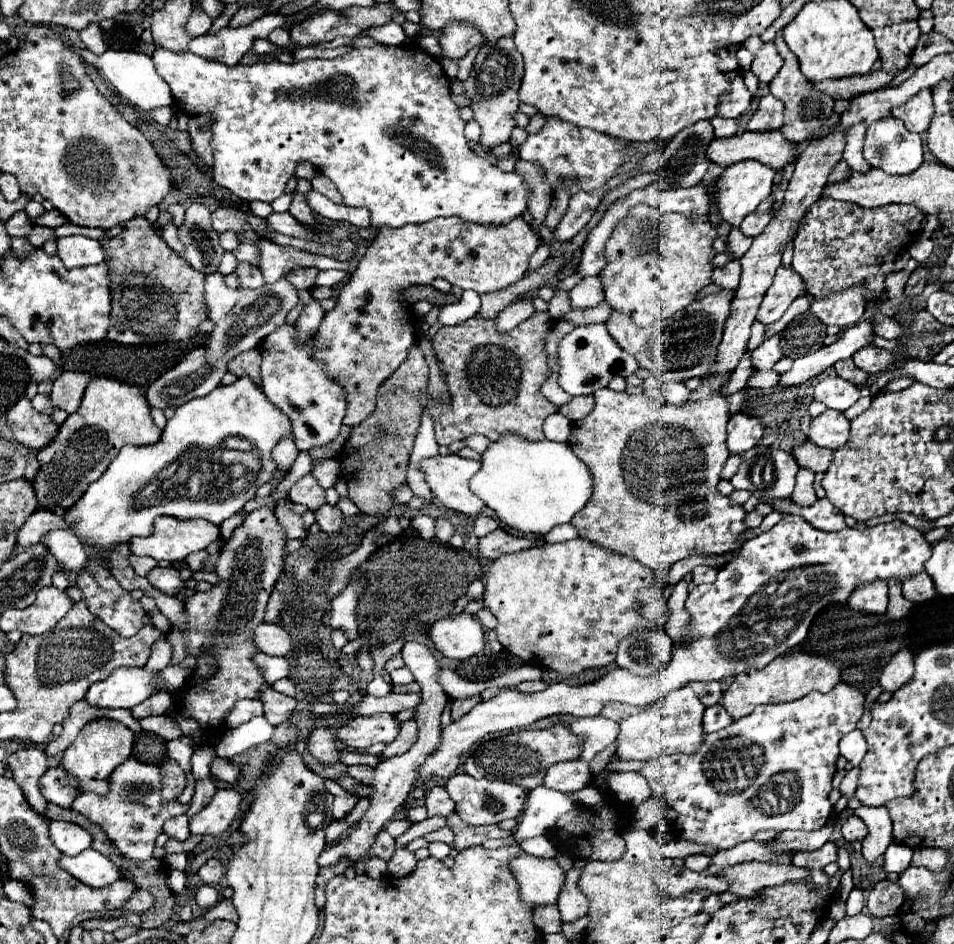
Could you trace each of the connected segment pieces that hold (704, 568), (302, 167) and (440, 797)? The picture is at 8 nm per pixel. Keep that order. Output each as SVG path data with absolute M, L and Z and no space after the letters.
M699 565L693 569L691 573L691 581L695 585L701 585L701 583L713 583L717 579L717 567L709 567L709 565Z
M300 162L295 169L295 176L298 180L307 179L311 181L316 174L316 169L313 165L307 162Z
M429 789L427 793L425 793L425 807L427 807L427 813L429 813L429 817L435 817L435 815L439 815L439 817L449 817L451 813L453 813L453 809L449 807L449 795L447 795L447 791L439 791L439 793L435 793L435 789Z

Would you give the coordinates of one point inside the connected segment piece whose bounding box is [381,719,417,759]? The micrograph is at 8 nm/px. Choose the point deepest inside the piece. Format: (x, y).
(404, 741)

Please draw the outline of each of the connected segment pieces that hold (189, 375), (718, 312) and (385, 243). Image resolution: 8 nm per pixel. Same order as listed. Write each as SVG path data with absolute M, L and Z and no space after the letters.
M221 273L205 275L205 303L209 321L215 323L215 329L209 333L209 341L205 347L189 351L179 365L169 369L163 377L159 377L147 391L147 401L151 407L167 409L179 407L195 397L207 395L215 389L223 375L227 373L227 363L235 359L235 355L255 349L275 327L279 327L287 313L297 305L297 289L291 287L287 279L279 279L271 285L263 285L261 289L229 289L223 281Z
M723 289L717 295L707 295L693 303L687 311L675 313L669 321L659 321L651 327L637 327L629 315L613 311L609 317L607 331L615 339L615 343L639 359L643 369L655 371L663 381L685 381L691 377L703 377L709 373L711 365L715 363L717 345L723 337L723 325L729 317L733 291Z
M439 217L421 225L407 225L399 229L379 227L375 239L367 247L349 283L341 289L337 307L325 315L317 333L315 359L327 365L329 375L341 381L347 393L347 417L343 423L349 427L359 425L375 411L379 385L387 377L391 377L393 371L407 359L409 347L415 341L413 321L417 319L413 317L411 309L397 299L401 289L411 285L431 285L433 279L447 279L451 285L461 289L473 289L479 295L489 291L499 291L519 281L525 275L529 259L539 247L539 243L541 243L539 235L523 217L515 217L511 223L499 227L483 227L479 223L467 223L465 219L459 217Z

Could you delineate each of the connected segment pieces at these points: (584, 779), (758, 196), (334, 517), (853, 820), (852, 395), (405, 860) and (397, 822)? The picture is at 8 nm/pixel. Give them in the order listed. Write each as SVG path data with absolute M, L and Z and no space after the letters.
M573 759L567 763L555 763L547 769L545 787L563 791L563 793L575 793L591 783L591 771L589 763L583 759Z
M741 161L741 163L735 163L735 165L723 169L723 173L719 175L719 179L715 181L715 187L713 187L715 203L719 207L723 221L727 221L733 227L739 227L741 221L749 213L753 213L755 207L759 203L763 203L763 199L767 199L767 195L771 195L773 175L775 175L775 169L765 167L759 161Z
M323 505L319 507L319 511L315 513L315 521L317 525L321 527L321 531L325 533L333 533L341 527L341 521L343 521L343 513L337 509L337 507L331 507L331 505Z
M849 817L845 823L843 823L843 837L845 837L845 841L849 841L849 843L853 843L853 841L863 841L865 839L865 835L867 835L867 827L865 827L865 823L859 819L859 817Z
M825 377L815 385L815 399L825 403L829 409L847 411L847 407L859 401L859 391L861 389L851 381L845 381L841 377Z
M399 847L393 855L393 859L389 861L389 873L395 877L405 877L415 869L415 865L417 865L415 853L405 847Z
M393 819L393 821L389 821L389 825L385 827L385 831L391 835L391 837L399 837L399 835L403 835L407 829L409 829L409 821L407 819Z

